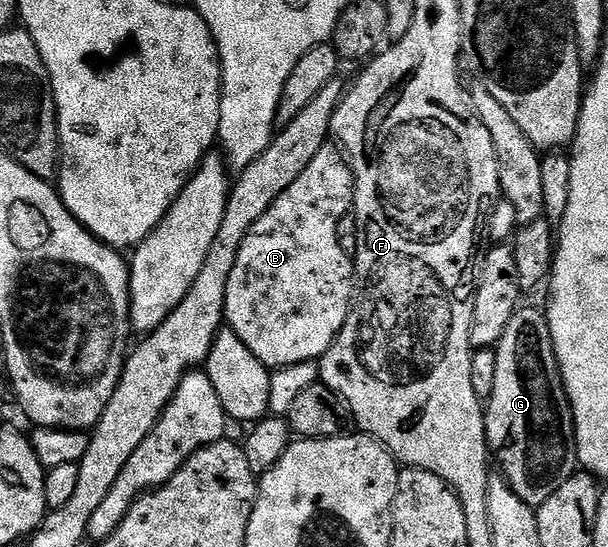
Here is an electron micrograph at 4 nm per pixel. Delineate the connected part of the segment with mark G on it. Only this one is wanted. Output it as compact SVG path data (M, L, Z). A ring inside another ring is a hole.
M518 308L495 346L493 390L484 406L485 440L496 464L501 464L500 474L534 507L560 487L564 465L569 471L578 468L573 412L559 388L560 379L548 316L542 310Z

